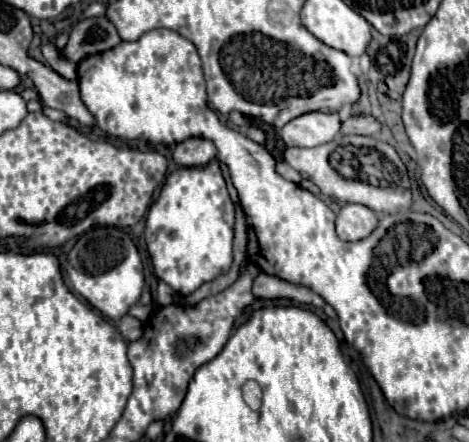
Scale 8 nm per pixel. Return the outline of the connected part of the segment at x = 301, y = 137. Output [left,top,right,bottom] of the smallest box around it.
[281,113,341,147]

